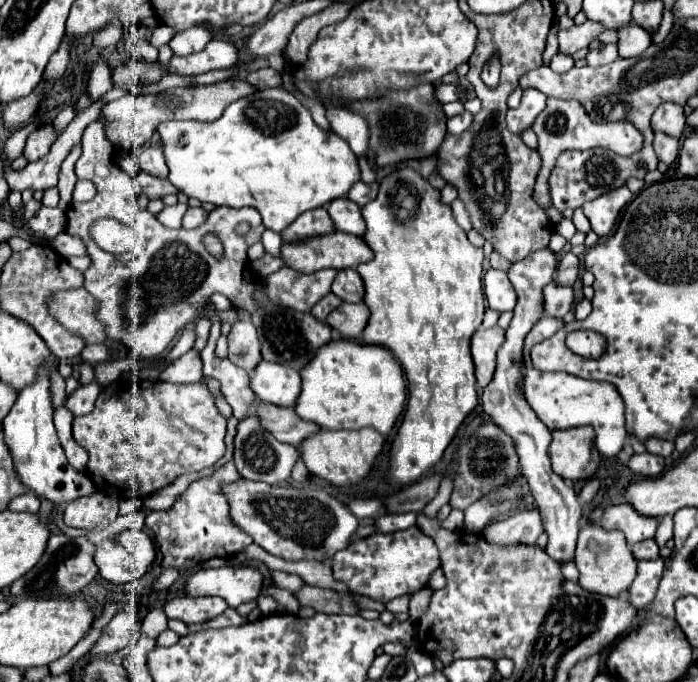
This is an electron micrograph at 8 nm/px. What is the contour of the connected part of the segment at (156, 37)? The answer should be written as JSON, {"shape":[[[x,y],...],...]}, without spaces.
{"shape":[[[159,24],[159,26],[153,30],[153,34],[151,34],[151,44],[159,48],[159,46],[167,44],[167,42],[173,38],[173,34],[175,34],[175,30],[171,30],[171,26]]]}

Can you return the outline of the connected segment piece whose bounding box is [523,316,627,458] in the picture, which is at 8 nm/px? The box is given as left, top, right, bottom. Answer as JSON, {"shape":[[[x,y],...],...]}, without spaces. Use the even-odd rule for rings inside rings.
{"shape":[[[543,316],[527,334],[525,348],[523,348],[523,360],[525,360],[525,398],[529,406],[535,410],[535,414],[541,418],[541,422],[549,428],[571,428],[589,424],[595,428],[595,446],[597,450],[607,456],[615,458],[619,450],[625,444],[627,430],[625,430],[625,418],[623,418],[623,402],[617,394],[617,388],[609,382],[597,382],[597,380],[583,380],[577,376],[571,376],[567,372],[541,372],[533,368],[529,360],[529,350],[533,344],[553,336],[559,328],[563,328],[565,322],[561,318]]]}

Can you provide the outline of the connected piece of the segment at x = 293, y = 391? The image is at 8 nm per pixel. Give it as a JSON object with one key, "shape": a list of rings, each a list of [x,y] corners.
{"shape":[[[263,360],[259,362],[257,370],[253,370],[251,386],[261,402],[295,408],[295,402],[301,394],[301,376],[289,366]]]}

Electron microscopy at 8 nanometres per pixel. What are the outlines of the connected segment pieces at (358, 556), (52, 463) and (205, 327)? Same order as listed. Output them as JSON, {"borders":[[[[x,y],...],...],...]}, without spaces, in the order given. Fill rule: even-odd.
{"borders":[[[[417,526],[391,534],[375,532],[363,540],[351,542],[345,550],[339,550],[331,560],[335,580],[347,584],[353,594],[361,594],[383,604],[397,596],[415,594],[425,588],[435,568],[439,568],[437,546],[433,538],[425,536]]],[[[49,360],[39,366],[37,378],[25,386],[25,390],[19,392],[17,402],[9,410],[9,414],[3,418],[3,430],[5,430],[5,442],[15,458],[15,470],[29,486],[29,490],[37,496],[47,498],[53,504],[69,504],[81,496],[89,496],[95,492],[93,482],[79,470],[73,470],[73,466],[67,464],[65,452],[59,444],[57,430],[53,426],[53,400],[51,400],[51,376],[57,370],[59,360]]],[[[195,320],[195,344],[193,344],[193,350],[203,350],[205,348],[205,342],[209,338],[209,320]]]]}

